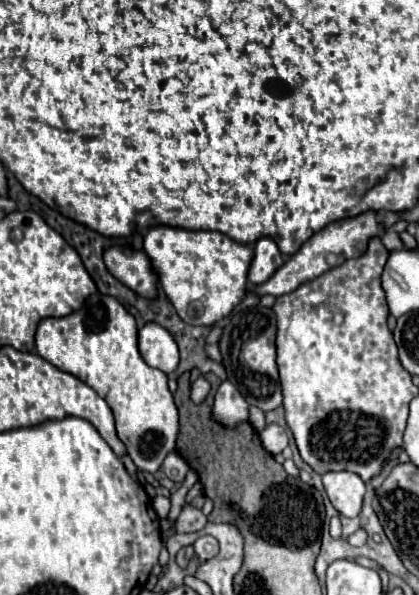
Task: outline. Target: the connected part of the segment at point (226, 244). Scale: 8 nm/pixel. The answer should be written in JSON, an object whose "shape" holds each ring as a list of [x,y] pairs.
{"shape":[[[161,225],[149,229],[143,247],[153,261],[165,295],[177,309],[179,317],[189,325],[213,325],[215,321],[227,317],[233,311],[233,307],[237,307],[247,295],[247,271],[253,259],[253,249],[249,245],[229,239],[219,231],[187,231]]]}

